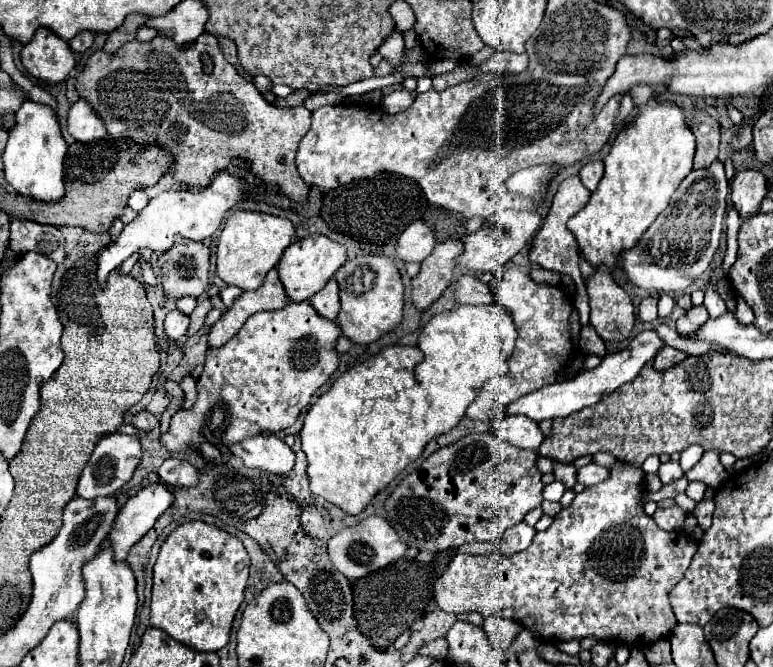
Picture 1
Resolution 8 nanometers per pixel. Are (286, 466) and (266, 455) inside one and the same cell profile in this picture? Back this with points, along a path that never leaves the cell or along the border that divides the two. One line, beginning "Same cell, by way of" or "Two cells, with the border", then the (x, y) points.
Same cell, by way of (274, 463)

